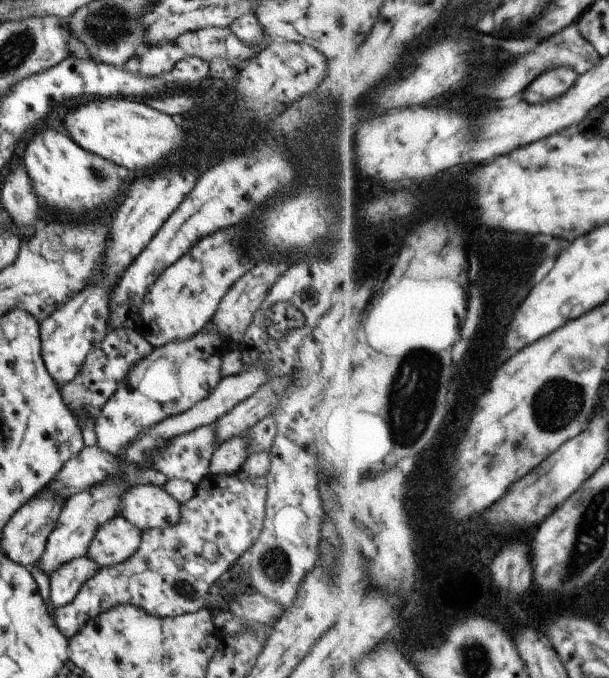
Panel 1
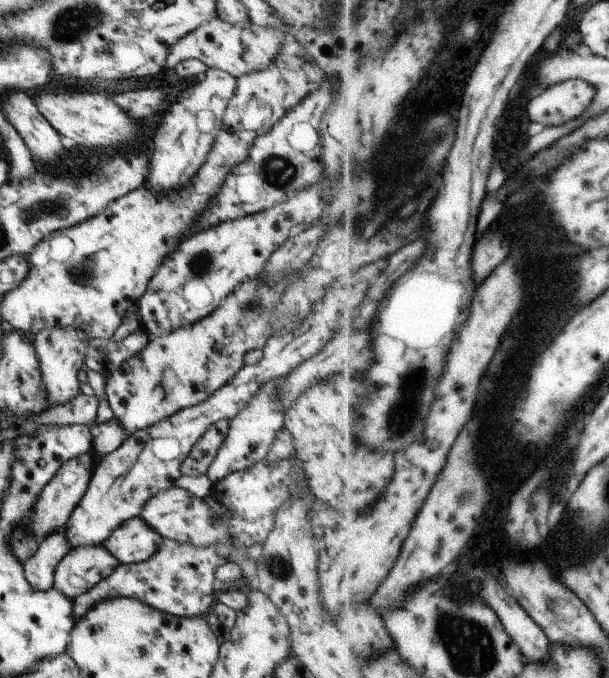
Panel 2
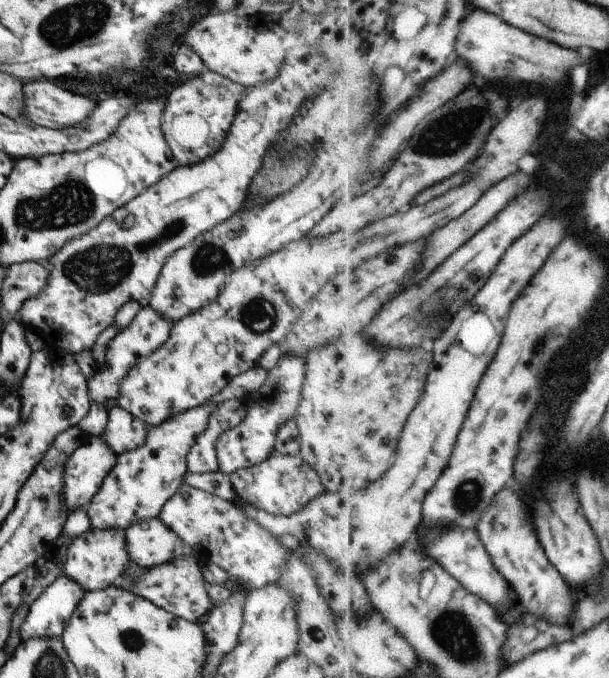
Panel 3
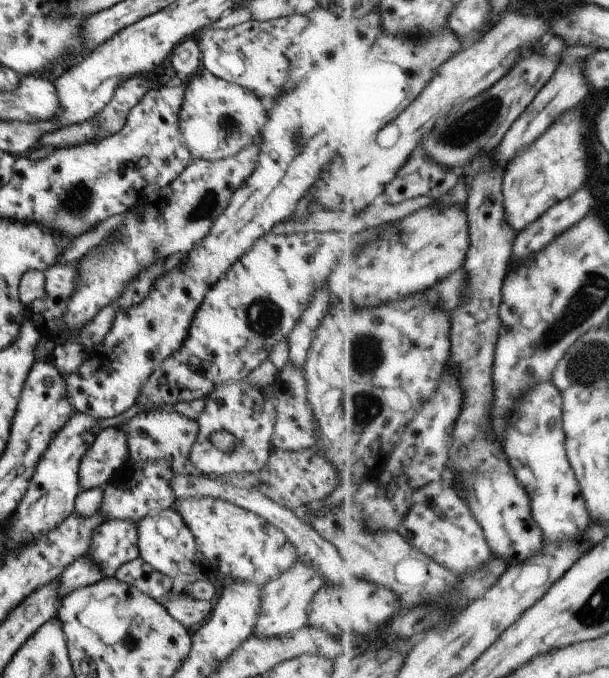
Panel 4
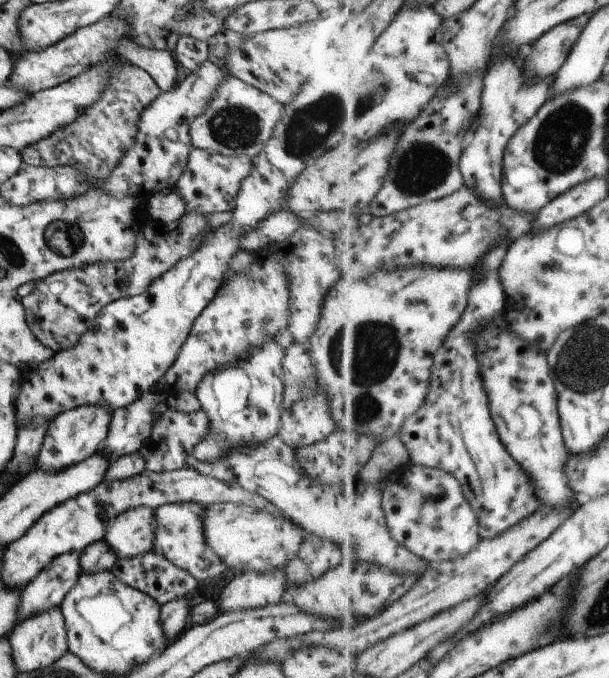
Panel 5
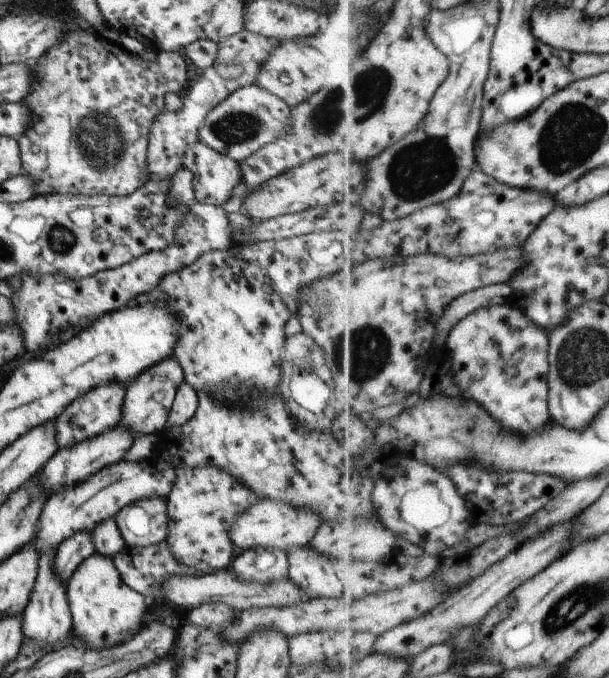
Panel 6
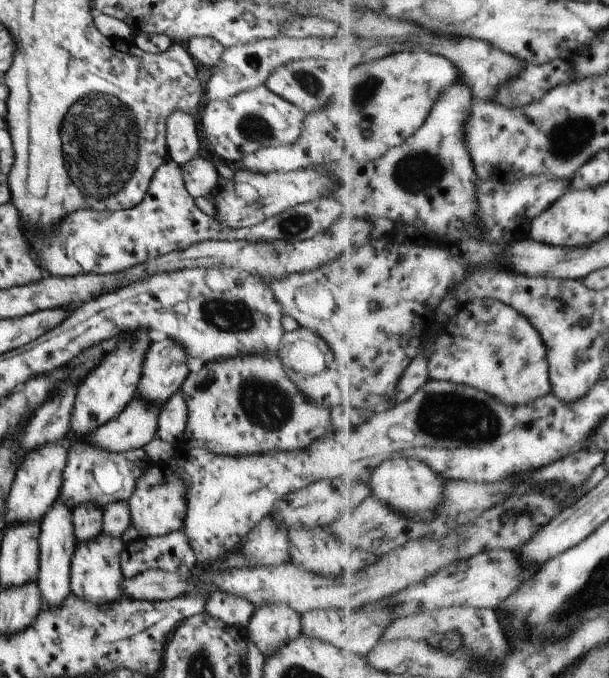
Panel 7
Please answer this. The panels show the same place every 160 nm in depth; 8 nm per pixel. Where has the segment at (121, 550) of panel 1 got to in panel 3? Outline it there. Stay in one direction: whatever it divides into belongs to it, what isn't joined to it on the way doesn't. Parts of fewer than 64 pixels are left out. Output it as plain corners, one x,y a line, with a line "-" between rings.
159,517
134,522
123,530
129,561
142,569
158,567
183,557
197,559
187,546

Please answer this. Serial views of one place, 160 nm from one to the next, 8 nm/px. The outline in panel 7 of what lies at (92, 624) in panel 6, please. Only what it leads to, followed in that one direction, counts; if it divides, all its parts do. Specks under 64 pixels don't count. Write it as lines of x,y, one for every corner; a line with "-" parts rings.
99,534
95,540
76,544
75,552
69,564
69,587
70,593
93,606
105,606
115,600
123,598
121,592
121,575
119,564
119,552
124,548
122,541
117,538
107,538
107,534

